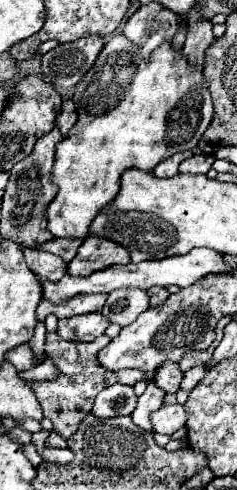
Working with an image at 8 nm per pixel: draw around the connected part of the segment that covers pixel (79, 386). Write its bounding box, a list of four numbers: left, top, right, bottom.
[34,332,146,440]

